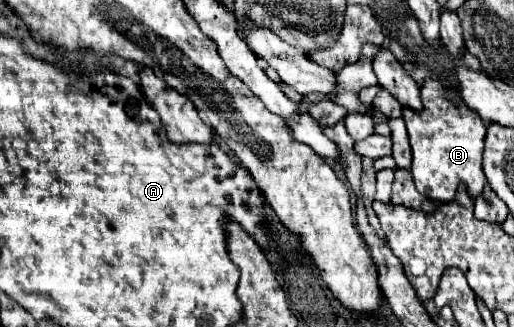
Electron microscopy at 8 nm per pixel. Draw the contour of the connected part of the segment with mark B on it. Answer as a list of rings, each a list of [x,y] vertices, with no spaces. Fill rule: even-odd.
[[[427,78],[421,86],[423,110],[417,112],[413,108],[403,108],[403,120],[407,128],[410,146],[413,148],[413,172],[415,186],[421,194],[433,198],[437,204],[451,202],[455,198],[457,186],[467,184],[471,198],[477,198],[487,180],[481,166],[483,156],[483,140],[485,140],[485,124],[471,108],[465,106],[463,98],[457,92],[447,92],[443,84],[435,78]],[[441,124],[443,132],[441,134]]]

